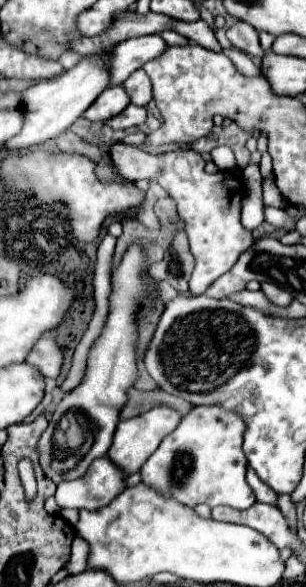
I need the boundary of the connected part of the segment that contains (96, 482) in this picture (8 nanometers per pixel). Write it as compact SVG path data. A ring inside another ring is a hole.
M99 457L81 479L59 483L55 499L61 509L101 509L123 493L125 479L127 473L119 465L115 465L109 457Z

